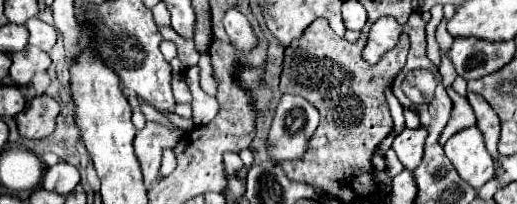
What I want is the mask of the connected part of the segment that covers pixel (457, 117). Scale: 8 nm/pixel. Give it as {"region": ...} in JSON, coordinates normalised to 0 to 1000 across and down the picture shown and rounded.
{"region":[[[867,426],[863,446],[874,490],[876,529],[872,544],[870,598],[863,608],[863,627],[859,627],[855,657],[851,657],[851,686],[847,686],[851,706],[859,706],[878,647],[886,647],[886,637],[894,637],[894,627],[905,627],[905,618],[921,608],[921,578],[917,578],[913,529],[905,520],[905,490],[901,490],[897,471],[882,461],[874,426]]]}

